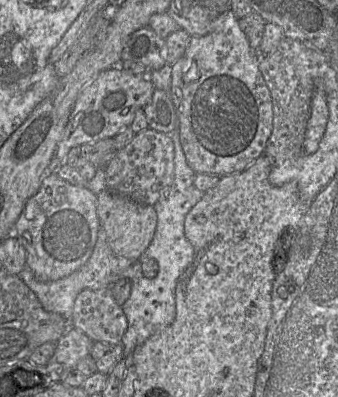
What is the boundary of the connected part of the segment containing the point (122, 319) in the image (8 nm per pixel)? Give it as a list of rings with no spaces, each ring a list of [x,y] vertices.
[[[110,288],[84,289],[75,299],[70,326],[80,330],[93,342],[119,344],[127,330],[127,318]]]

